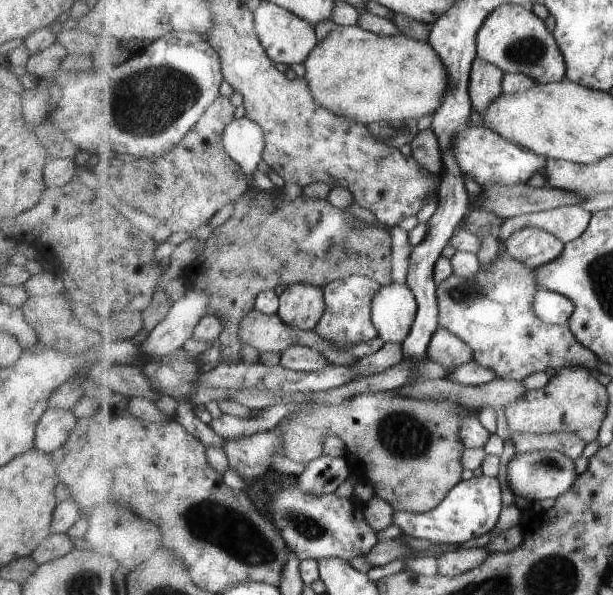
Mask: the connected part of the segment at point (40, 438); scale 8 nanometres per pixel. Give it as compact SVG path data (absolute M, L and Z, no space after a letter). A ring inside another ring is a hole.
M46 408L34 430L33 447L43 453L51 453L67 440L79 417L74 410Z

